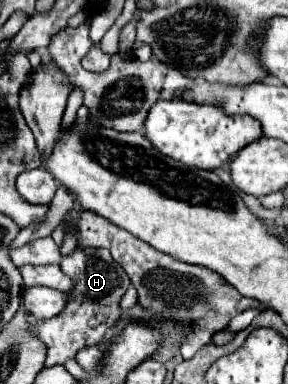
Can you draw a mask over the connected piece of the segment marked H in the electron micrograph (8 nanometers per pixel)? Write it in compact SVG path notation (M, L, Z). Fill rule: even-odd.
M76 248L72 254L64 256L60 268L74 280L74 290L68 294L68 304L62 314L42 320L34 330L40 340L48 346L46 366L64 364L68 358L74 358L84 346L96 346L102 342L106 330L114 326L120 318L120 298L124 296L130 278L112 258L106 248Z

